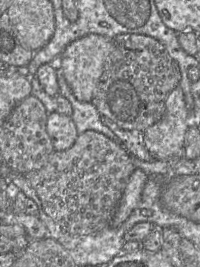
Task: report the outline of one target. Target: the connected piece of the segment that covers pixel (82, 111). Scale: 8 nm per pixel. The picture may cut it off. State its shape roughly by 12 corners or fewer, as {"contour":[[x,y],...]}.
{"contour":[[56,69],[60,94],[72,105],[78,134],[97,131],[121,145],[92,102],[77,100],[62,69]]}

